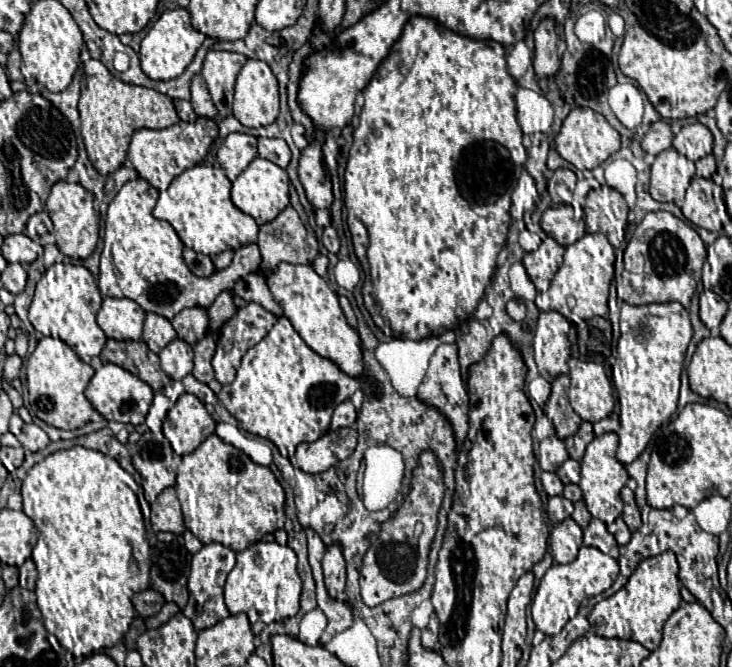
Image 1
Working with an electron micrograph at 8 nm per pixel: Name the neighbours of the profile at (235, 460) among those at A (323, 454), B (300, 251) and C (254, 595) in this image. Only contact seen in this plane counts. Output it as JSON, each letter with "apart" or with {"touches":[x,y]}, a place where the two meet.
{"A":"apart","B":"apart","C":{"touches":[248,546]}}

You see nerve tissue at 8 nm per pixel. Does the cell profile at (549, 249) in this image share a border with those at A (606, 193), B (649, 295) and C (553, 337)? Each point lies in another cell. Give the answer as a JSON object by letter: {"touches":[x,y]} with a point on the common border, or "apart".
{"A":"apart","B":"apart","C":"apart"}

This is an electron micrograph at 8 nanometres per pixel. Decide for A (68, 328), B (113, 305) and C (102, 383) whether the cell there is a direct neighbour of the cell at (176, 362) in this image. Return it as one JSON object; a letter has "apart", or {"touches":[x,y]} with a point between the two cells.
{"A":"apart","B":"apart","C":"apart"}

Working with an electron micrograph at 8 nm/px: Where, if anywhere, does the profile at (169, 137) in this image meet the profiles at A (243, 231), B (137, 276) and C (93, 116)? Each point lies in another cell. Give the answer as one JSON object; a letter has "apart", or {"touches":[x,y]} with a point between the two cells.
{"A":{"touches":[180,174]},"B":{"touches":[149,183]},"C":{"touches":[143,128]}}

